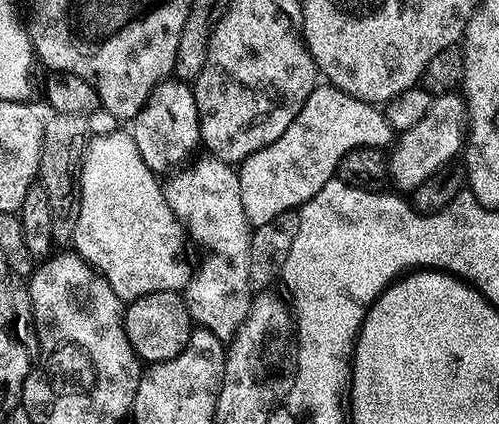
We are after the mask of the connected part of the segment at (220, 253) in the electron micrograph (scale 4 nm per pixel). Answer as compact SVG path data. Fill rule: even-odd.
M209 153L203 156L203 159L195 158L173 174L164 190L166 203L181 221L189 242L207 251L207 255L196 263L191 281L184 288L186 308L191 320L197 326L216 333L216 337L223 341L230 341L250 313L252 228L248 217L244 217L244 201L240 201L239 172L223 159L215 159Z

